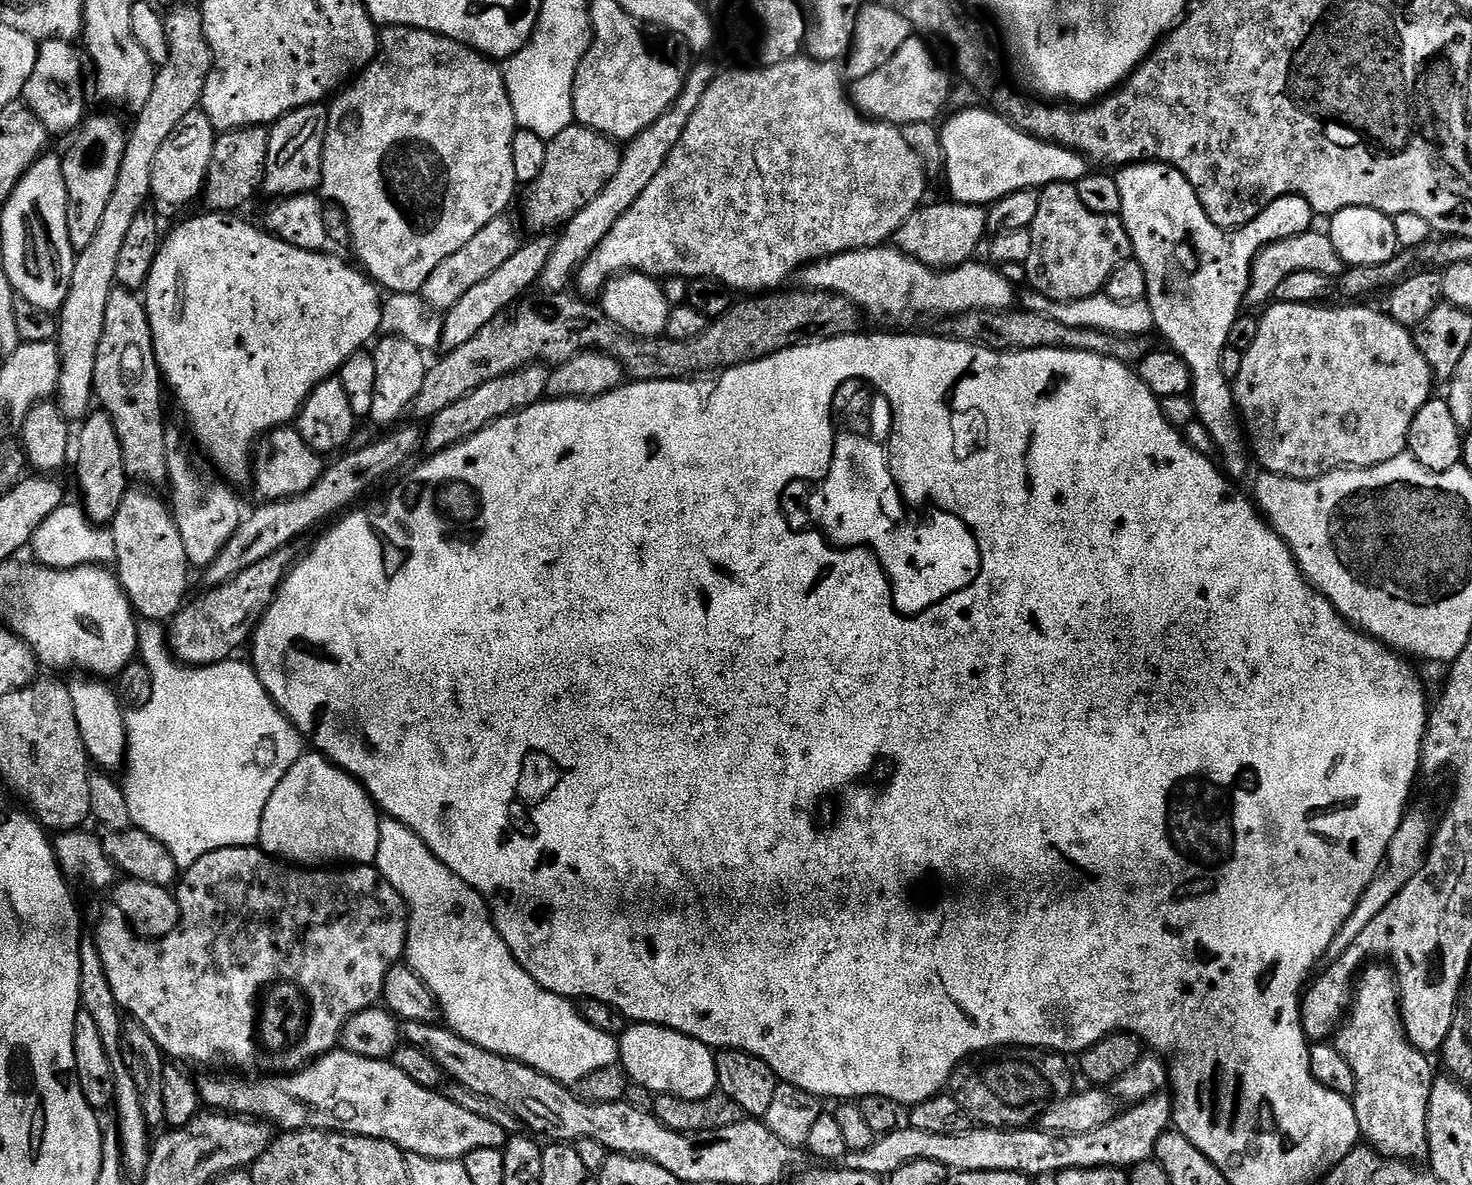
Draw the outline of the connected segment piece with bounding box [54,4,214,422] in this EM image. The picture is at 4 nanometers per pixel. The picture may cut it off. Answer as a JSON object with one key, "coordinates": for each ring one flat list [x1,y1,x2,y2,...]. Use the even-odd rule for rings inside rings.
{"coordinates":[[180,4,172,13,164,16,166,26,166,38,168,39,168,57,164,64,159,65,154,78,154,90,142,106,140,112,135,113,136,120,130,124,128,141,126,142,126,154,122,154,122,167,118,170,118,183,114,185,114,195,110,203,102,213,102,222,98,225,98,231,90,246,86,250,76,253,74,262,74,274,70,278,70,294,66,294,66,302,60,307,58,313,58,347,60,350,60,377,56,387,54,403,62,410,62,414,69,422,82,422,94,408,94,362,98,362,98,342,102,342,102,330,106,330,106,302,110,300,112,289,117,287,116,271,118,270,118,258,122,254,122,245,126,242,126,233,134,218,138,218,140,212,145,211,149,203,152,191,150,190,150,177,154,171,154,157,158,154,162,142,178,130,178,122,186,118,186,114,197,111,200,108,202,90,206,86,206,78,212,69,212,48,206,38,204,29,204,13,199,7,192,4]]}

